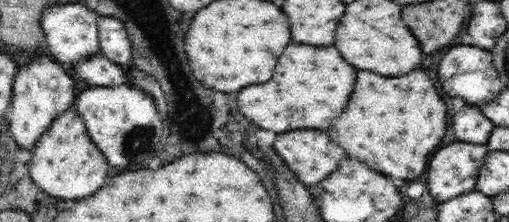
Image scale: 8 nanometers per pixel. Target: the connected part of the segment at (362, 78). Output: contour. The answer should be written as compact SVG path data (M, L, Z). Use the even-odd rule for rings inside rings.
M415 69L401 77L383 77L383 75L375 75L371 71L357 71L357 83L355 83L353 95L349 99L349 105L333 121L329 135L349 155L365 157L365 161L369 161L369 157L371 157L377 165L377 167L371 167L373 171L381 171L385 175L401 177L401 179L415 179L427 169L429 157L435 153L435 149L439 147L439 143L445 135L445 125L447 125L445 103L437 93L435 83L431 81L431 77L425 71Z

